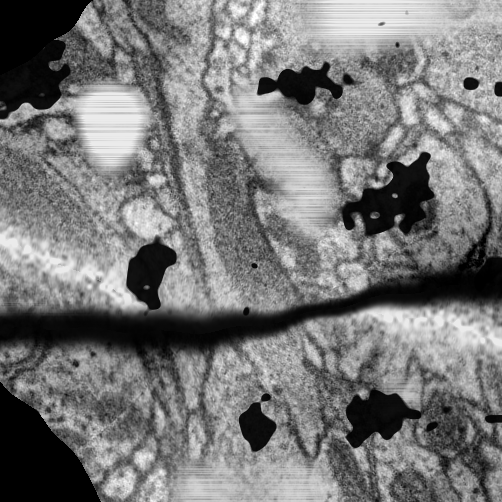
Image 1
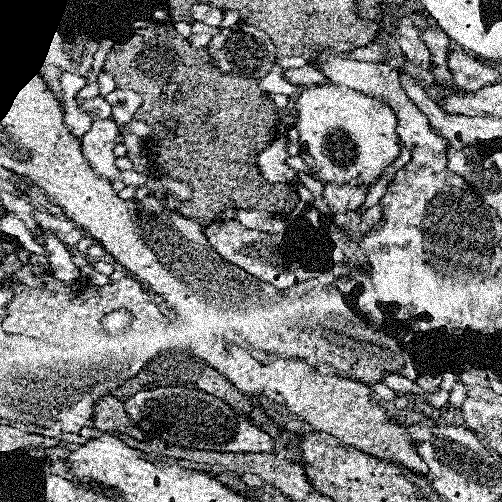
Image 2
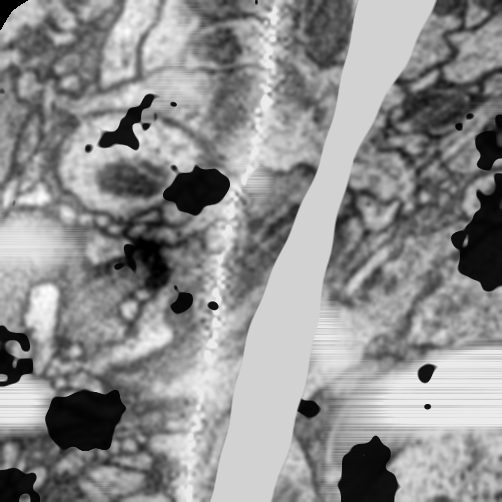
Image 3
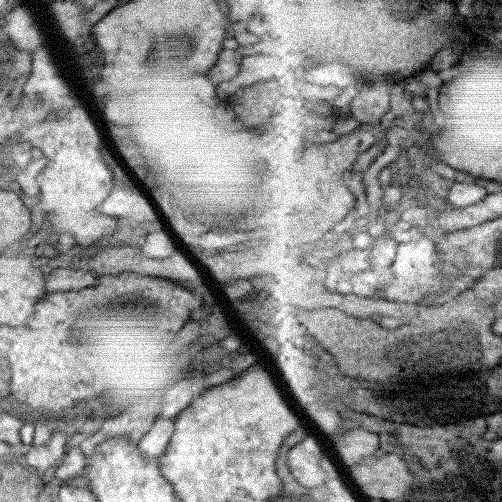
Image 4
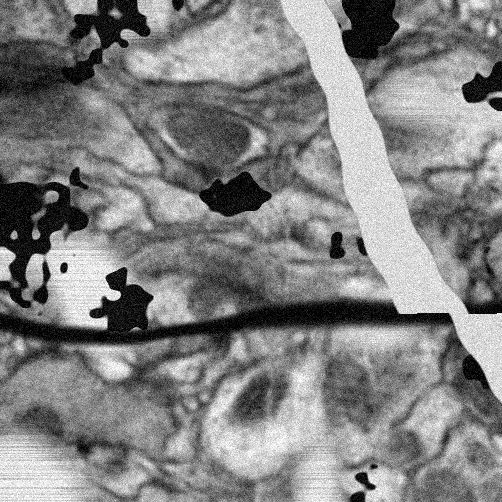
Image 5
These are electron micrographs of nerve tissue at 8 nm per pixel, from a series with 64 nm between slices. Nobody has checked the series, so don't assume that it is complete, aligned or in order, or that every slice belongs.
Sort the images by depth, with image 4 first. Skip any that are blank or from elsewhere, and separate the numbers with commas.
4, 5, 3, 1, 2

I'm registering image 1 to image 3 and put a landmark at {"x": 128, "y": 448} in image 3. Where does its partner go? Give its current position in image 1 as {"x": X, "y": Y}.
{"x": 150, "y": 157}

